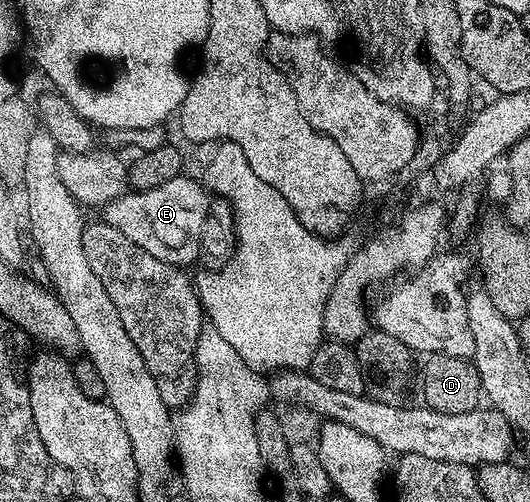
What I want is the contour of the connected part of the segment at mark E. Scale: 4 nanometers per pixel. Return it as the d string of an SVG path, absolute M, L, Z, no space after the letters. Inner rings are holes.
M183 173L164 181L164 185L156 185L156 189L127 190L108 205L108 222L114 229L120 229L128 241L140 245L144 253L152 253L152 257L175 267L190 269L193 263L199 263L199 268L217 269L224 266L232 254L234 212L227 199L221 199L188 175Z

